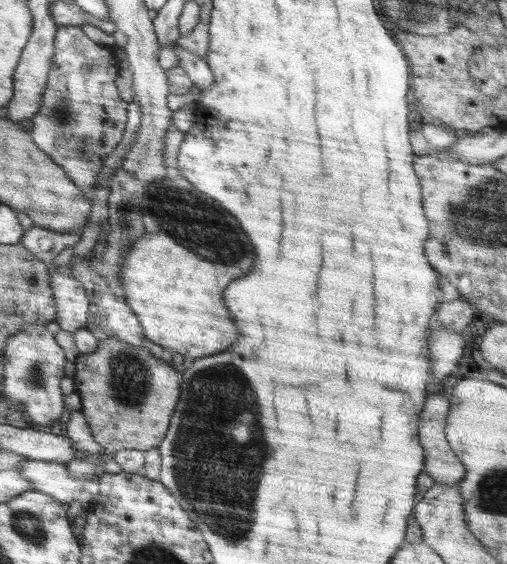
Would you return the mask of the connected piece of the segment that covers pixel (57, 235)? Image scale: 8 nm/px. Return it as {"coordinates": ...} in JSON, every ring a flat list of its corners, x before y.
{"coordinates":[[34,225,24,232,19,242,40,261,50,264,62,249,73,247,80,241,81,232,57,232]]}

